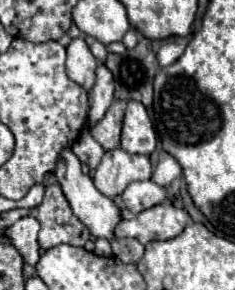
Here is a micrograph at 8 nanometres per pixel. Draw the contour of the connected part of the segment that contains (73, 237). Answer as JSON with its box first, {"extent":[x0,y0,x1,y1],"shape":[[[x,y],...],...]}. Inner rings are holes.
{"extent":[36,183,90,249],"shape":[[[58,183],[46,187],[44,201],[36,207],[36,219],[40,221],[38,243],[42,249],[62,243],[84,247],[90,239],[90,229],[72,213]]]}

